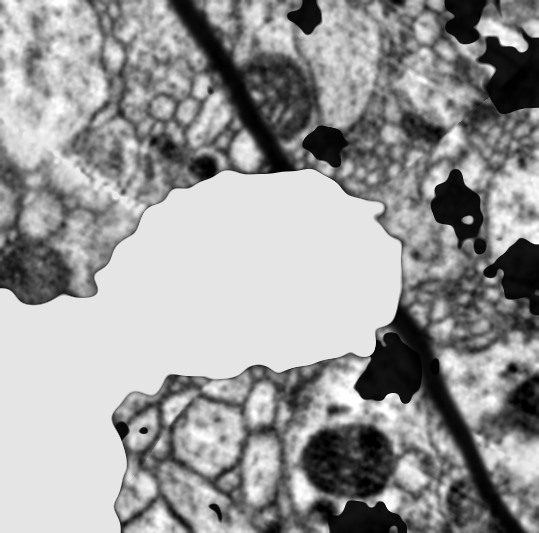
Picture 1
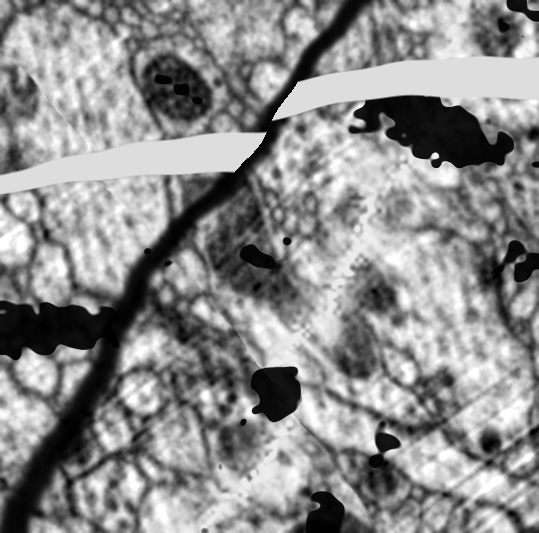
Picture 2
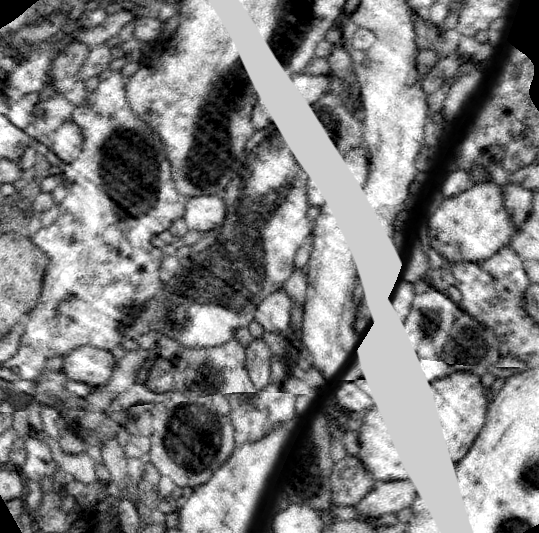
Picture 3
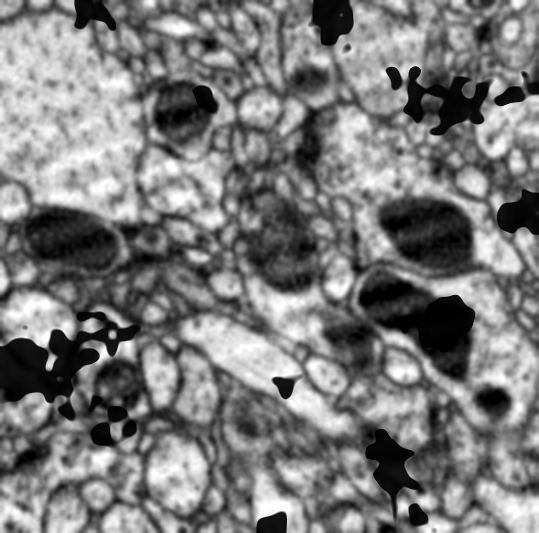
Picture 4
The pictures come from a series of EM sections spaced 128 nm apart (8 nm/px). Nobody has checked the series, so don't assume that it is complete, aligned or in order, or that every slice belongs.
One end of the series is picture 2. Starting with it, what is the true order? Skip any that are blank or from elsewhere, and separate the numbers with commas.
2, 3, 4, 1

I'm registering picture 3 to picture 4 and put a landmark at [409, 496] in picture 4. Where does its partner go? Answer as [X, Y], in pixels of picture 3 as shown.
[427, 35]

